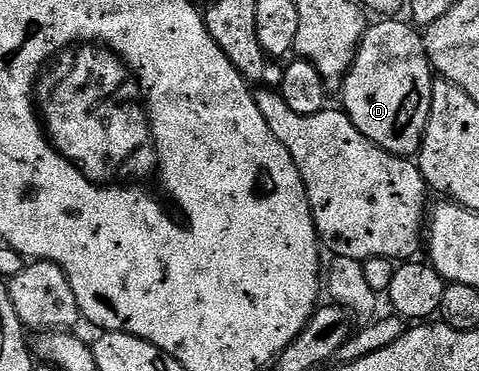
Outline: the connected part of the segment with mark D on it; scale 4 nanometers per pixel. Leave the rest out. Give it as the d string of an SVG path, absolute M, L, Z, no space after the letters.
M381 19L378 25L370 24L365 30L357 57L345 76L345 83L339 96L345 100L344 112L379 147L383 147L396 157L412 158L420 150L421 140L429 122L431 111L431 95L435 74L433 66L429 64L429 56L425 50L425 38L412 24L404 25L397 19Z

